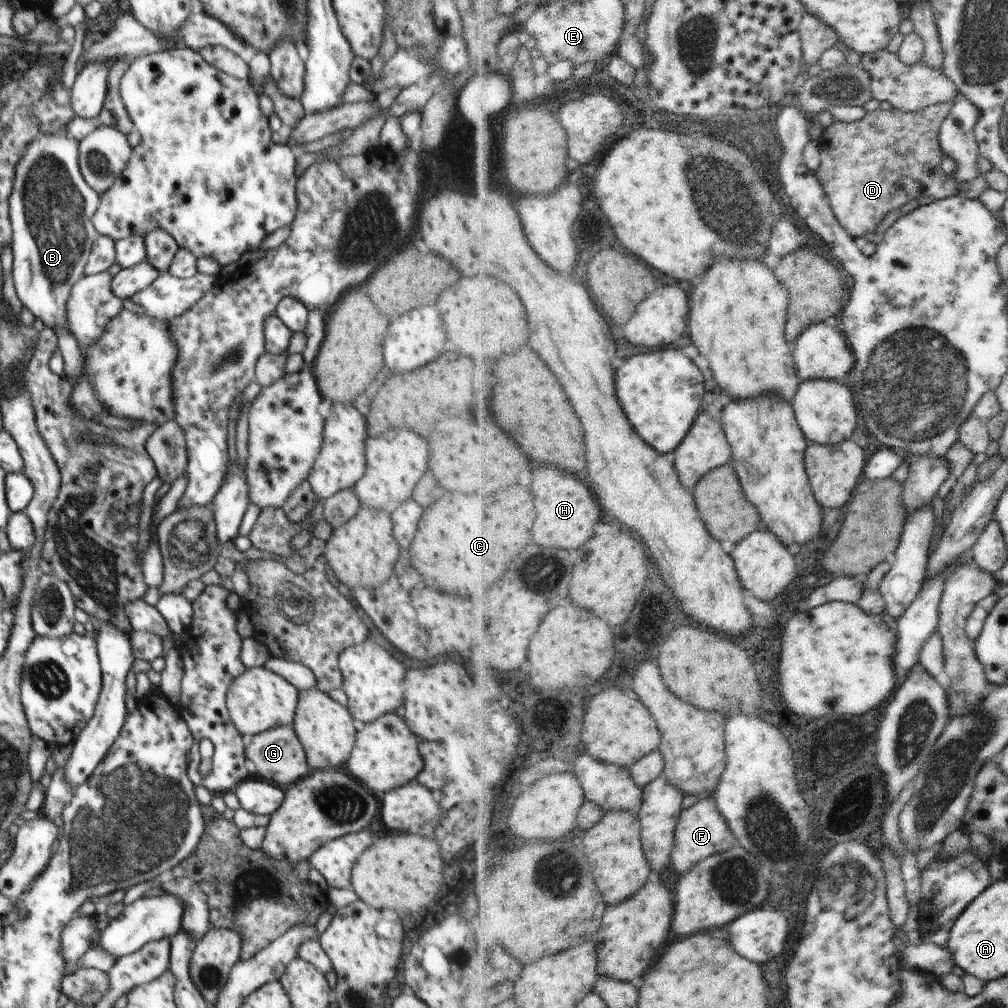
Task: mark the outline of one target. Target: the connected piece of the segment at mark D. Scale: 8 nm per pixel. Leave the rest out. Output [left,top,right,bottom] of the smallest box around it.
[817,93,962,242]

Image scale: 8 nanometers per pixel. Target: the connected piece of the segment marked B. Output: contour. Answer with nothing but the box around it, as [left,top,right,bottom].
[8,134,100,331]

